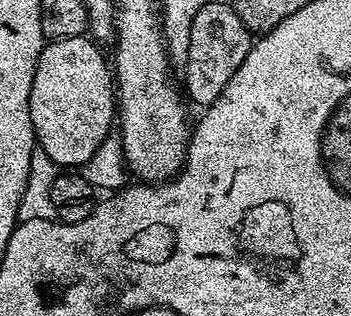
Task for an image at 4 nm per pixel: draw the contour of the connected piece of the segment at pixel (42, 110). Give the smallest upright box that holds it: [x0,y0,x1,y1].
[30,36,118,167]

